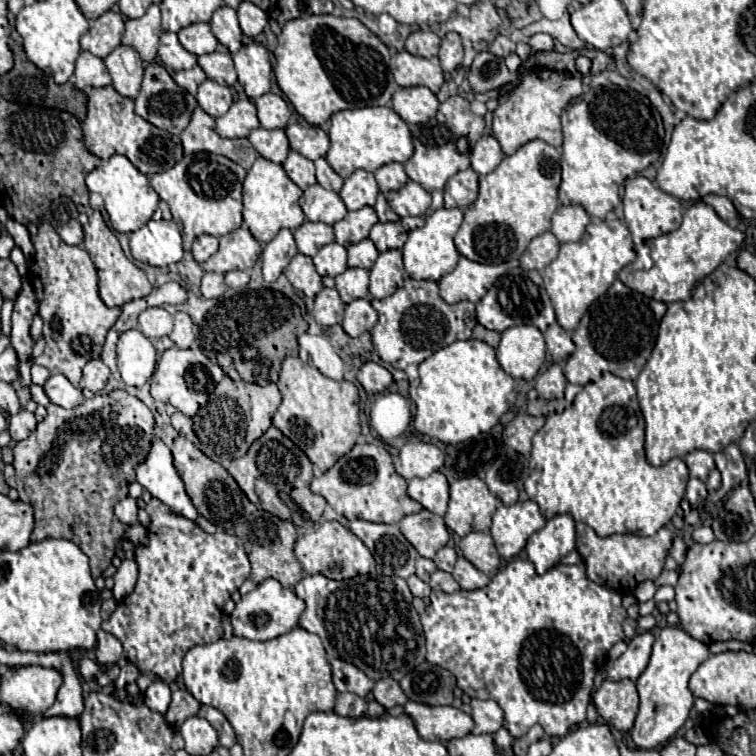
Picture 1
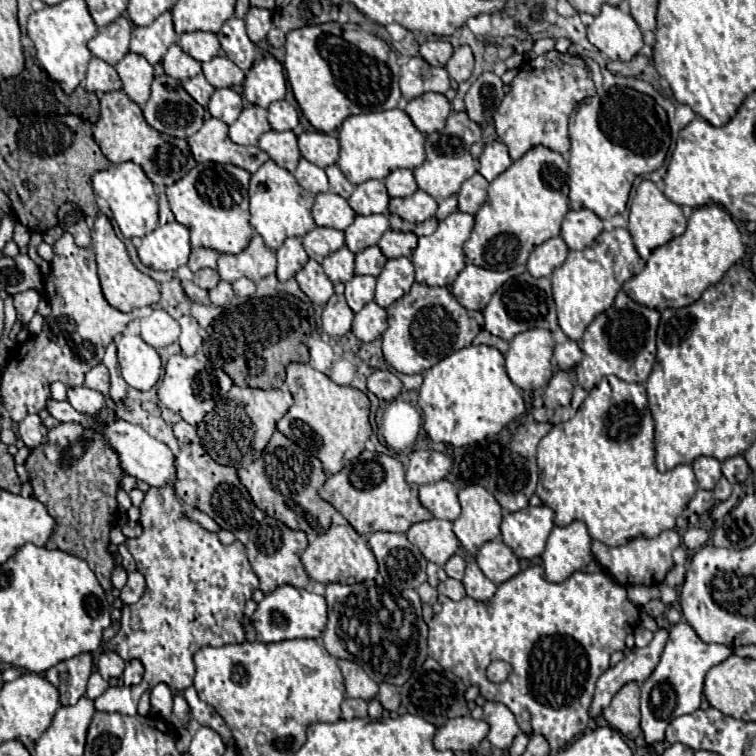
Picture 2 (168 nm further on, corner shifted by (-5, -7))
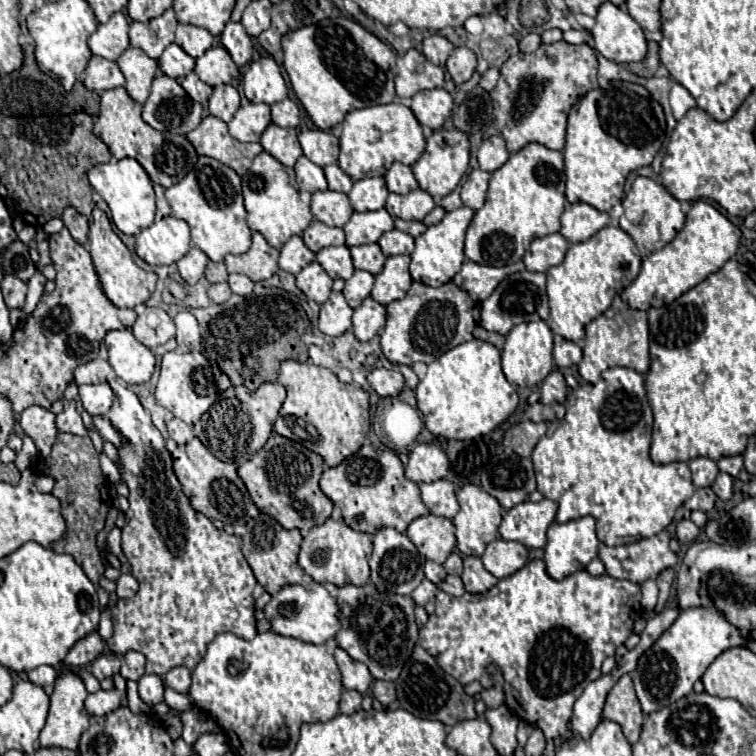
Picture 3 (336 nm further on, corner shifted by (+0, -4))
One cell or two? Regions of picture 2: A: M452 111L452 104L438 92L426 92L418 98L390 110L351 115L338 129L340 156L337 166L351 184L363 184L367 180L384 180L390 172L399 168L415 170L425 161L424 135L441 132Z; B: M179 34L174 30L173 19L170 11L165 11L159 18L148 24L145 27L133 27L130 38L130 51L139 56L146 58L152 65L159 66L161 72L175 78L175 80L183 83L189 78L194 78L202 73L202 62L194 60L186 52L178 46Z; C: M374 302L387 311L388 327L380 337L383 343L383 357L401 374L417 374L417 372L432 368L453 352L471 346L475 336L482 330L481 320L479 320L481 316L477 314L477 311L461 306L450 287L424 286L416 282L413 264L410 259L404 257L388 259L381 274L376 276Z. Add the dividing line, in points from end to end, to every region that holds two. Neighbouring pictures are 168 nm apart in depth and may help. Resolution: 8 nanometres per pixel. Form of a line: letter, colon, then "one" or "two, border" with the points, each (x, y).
A: two, border (403, 107), (412, 123), (423, 135)
B: two, border (177, 43), (173, 43), (166, 50), (160, 65)
C: two, border (415, 282), (410, 286), (407, 293), (385, 308)

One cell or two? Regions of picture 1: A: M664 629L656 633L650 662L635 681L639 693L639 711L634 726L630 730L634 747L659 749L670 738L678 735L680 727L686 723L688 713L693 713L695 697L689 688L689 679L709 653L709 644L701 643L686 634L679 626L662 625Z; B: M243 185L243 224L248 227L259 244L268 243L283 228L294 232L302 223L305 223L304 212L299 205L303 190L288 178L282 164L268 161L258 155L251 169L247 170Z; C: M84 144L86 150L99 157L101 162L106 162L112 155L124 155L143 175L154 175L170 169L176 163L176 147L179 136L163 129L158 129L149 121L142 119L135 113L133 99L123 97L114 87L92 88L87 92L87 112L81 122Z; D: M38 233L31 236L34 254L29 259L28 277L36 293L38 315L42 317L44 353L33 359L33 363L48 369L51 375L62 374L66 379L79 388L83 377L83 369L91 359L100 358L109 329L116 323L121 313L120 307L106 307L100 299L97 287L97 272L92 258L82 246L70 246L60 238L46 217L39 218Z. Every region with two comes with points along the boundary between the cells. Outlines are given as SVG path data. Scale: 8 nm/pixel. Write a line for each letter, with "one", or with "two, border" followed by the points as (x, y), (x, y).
A: one
B: one
C: one
D: one

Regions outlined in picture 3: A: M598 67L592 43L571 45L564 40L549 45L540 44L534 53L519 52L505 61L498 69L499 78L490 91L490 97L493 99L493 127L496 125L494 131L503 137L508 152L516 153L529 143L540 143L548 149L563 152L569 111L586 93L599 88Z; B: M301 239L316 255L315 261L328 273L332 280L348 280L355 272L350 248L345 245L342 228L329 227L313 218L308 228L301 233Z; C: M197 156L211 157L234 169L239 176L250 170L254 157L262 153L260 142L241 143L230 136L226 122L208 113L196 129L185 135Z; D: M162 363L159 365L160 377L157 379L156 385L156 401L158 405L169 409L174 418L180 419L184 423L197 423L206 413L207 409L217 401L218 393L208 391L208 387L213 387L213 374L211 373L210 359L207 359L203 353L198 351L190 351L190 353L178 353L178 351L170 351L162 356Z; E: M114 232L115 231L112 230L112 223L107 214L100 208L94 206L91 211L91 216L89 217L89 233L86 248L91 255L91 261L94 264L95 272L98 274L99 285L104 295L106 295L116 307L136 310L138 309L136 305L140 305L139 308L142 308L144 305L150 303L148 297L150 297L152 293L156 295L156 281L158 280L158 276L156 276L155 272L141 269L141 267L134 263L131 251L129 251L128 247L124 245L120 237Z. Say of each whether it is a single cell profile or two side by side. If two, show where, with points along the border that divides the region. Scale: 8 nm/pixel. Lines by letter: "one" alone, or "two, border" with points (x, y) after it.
A: one
B: two, border (344, 245), (324, 246), (315, 253)
C: one
D: one
E: one

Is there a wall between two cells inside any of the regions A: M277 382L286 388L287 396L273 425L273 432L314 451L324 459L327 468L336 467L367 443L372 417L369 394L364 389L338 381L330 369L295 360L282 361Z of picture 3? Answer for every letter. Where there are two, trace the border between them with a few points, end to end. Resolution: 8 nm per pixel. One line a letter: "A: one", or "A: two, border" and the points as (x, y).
A: one

